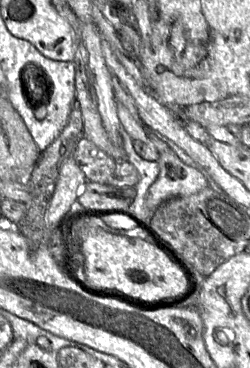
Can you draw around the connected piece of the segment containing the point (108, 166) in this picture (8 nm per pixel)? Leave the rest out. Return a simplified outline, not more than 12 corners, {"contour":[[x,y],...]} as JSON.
{"contour":[[83,136],[74,158],[87,181],[109,185],[116,161]]}

